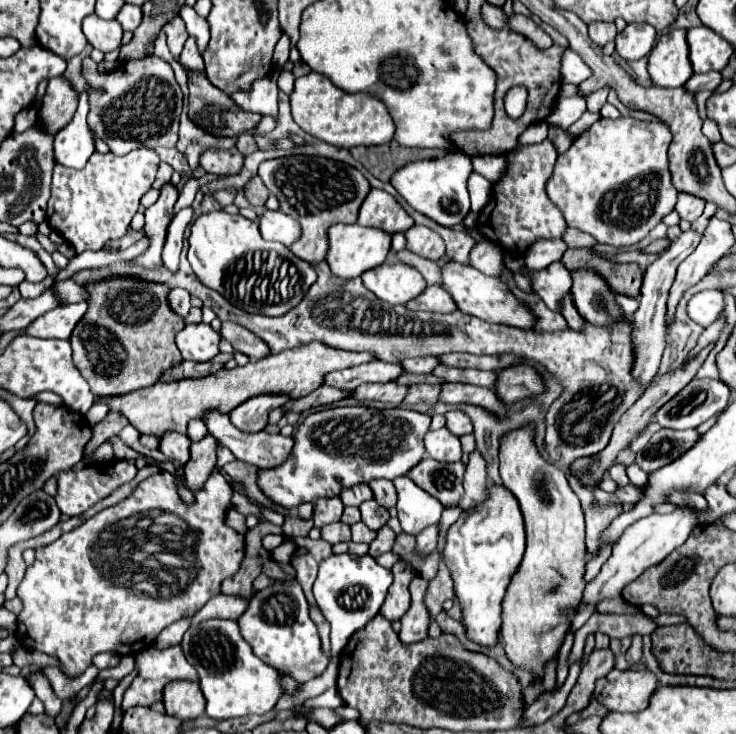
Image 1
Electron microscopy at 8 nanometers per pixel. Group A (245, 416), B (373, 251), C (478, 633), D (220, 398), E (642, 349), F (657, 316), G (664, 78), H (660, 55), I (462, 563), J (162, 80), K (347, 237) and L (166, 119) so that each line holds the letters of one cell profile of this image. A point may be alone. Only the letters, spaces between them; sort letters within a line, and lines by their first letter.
A
B K
C I
D
E F
G H
J L

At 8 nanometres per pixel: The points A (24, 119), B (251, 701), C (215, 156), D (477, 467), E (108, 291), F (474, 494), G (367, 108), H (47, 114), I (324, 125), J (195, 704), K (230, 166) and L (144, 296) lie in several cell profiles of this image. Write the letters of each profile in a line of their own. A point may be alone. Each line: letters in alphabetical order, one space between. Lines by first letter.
A
B
C K
D F
E L
G I
H
J

